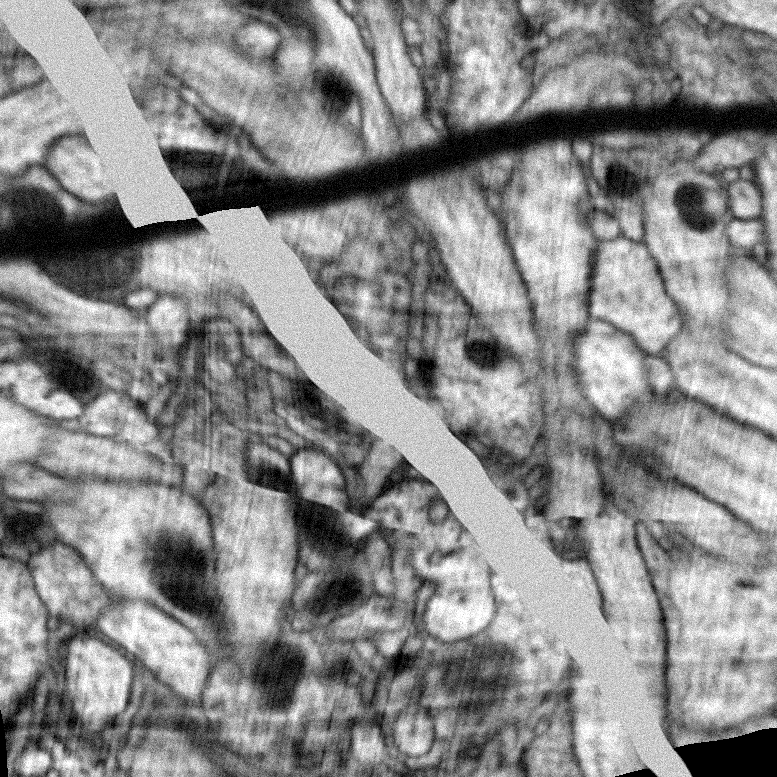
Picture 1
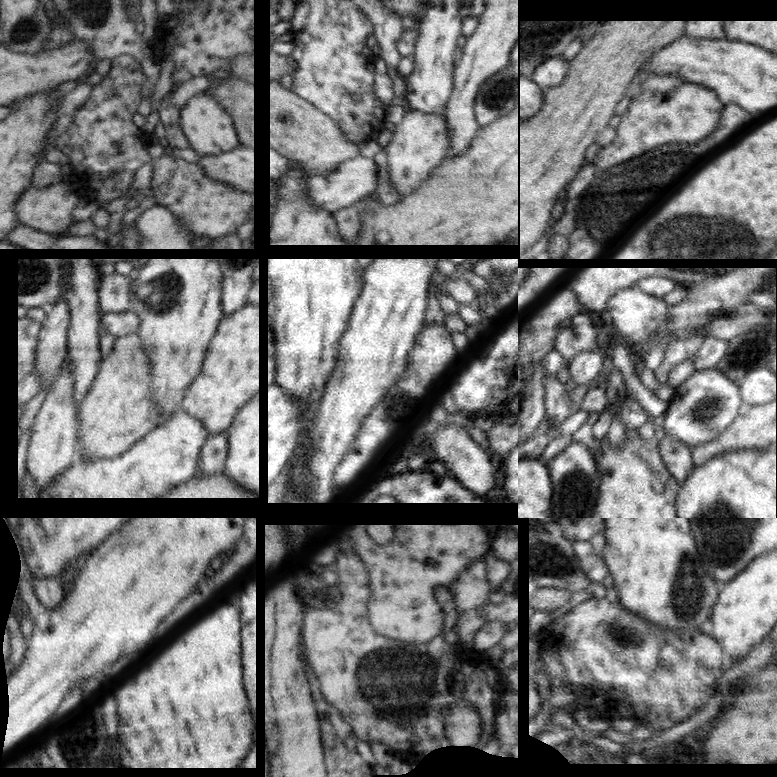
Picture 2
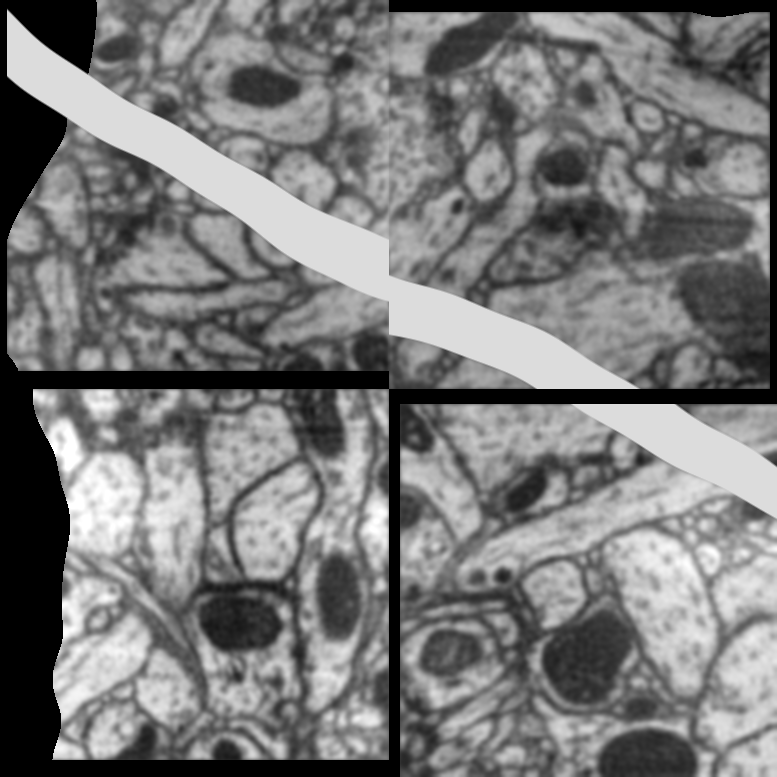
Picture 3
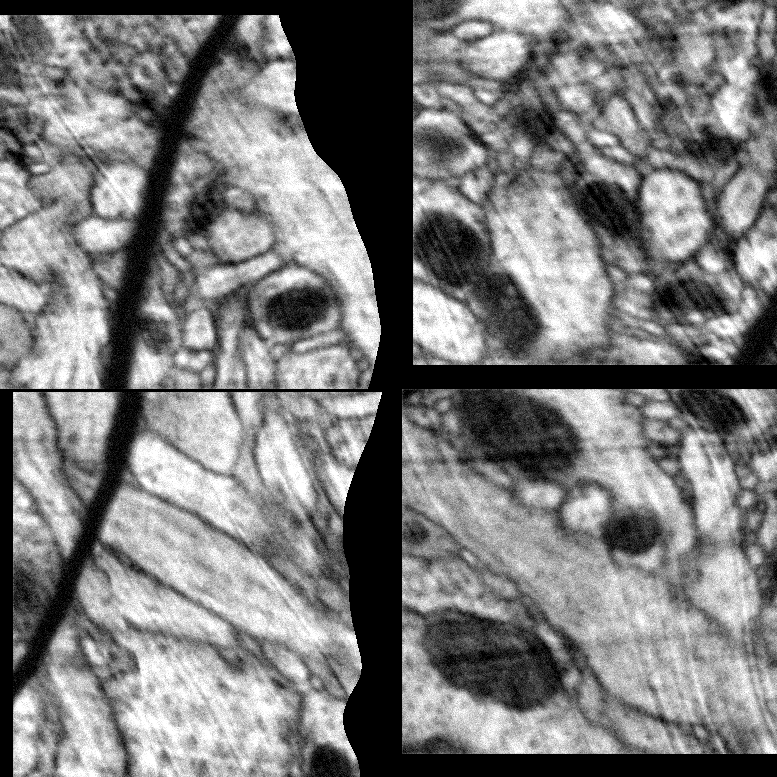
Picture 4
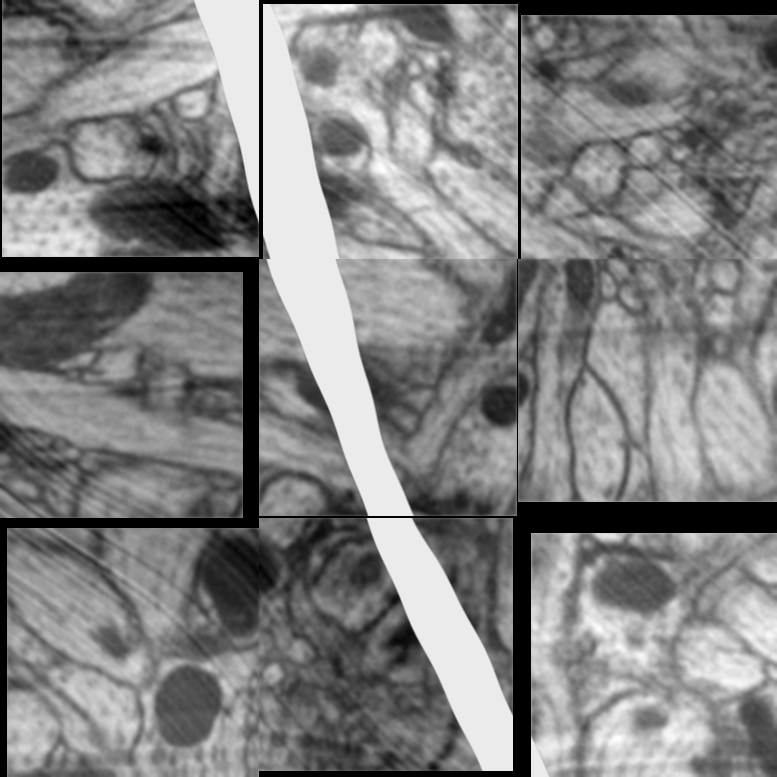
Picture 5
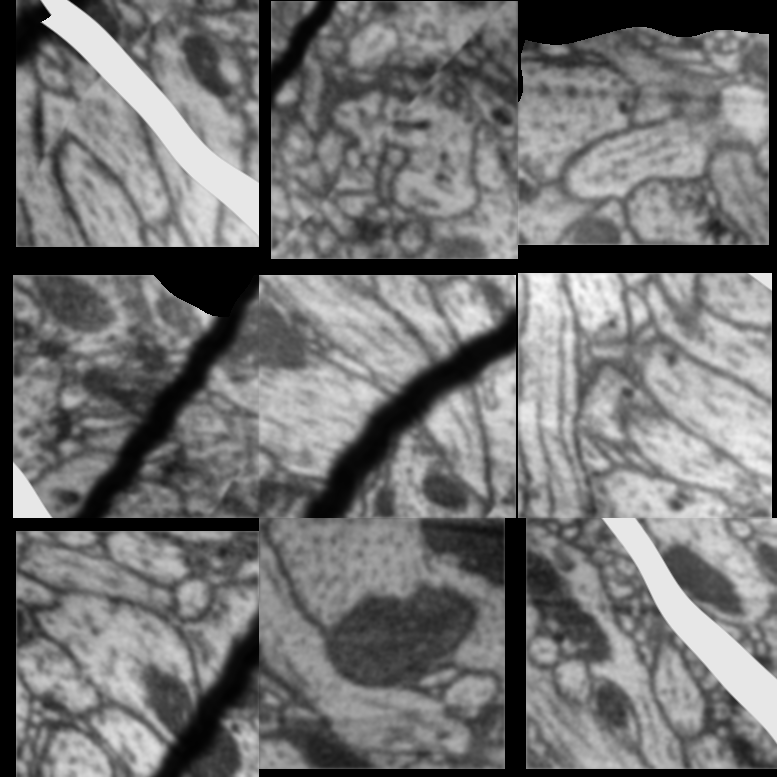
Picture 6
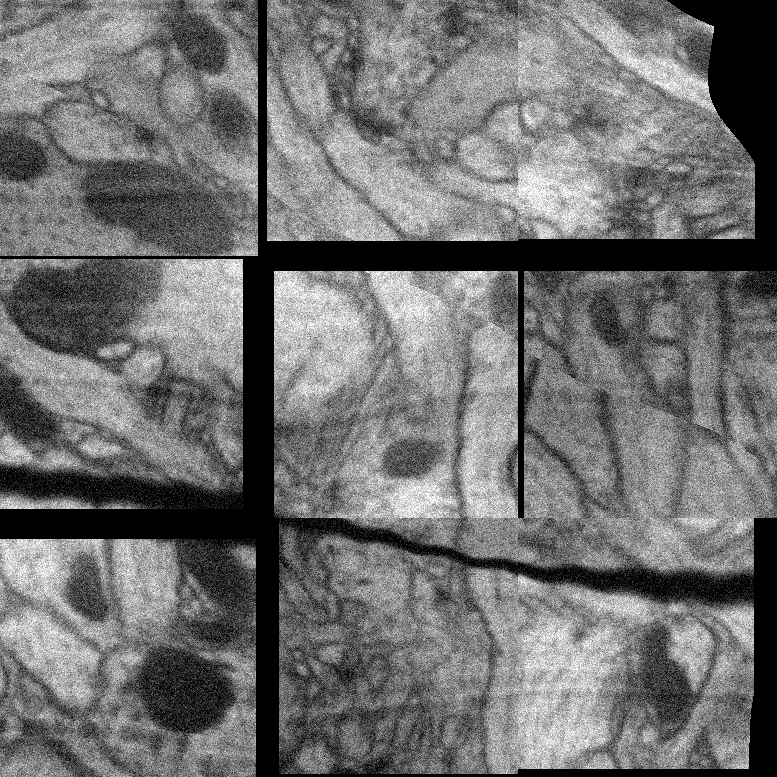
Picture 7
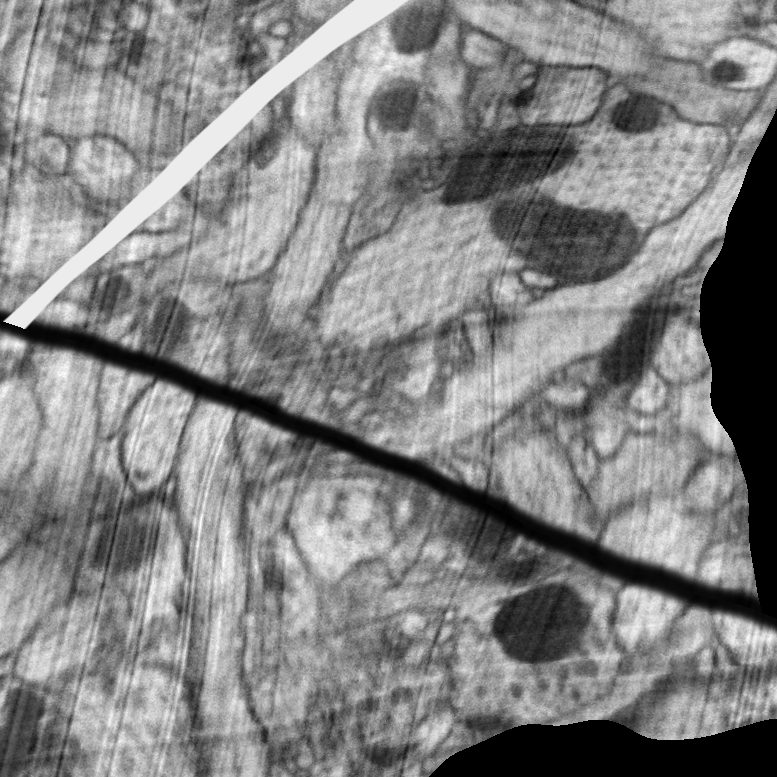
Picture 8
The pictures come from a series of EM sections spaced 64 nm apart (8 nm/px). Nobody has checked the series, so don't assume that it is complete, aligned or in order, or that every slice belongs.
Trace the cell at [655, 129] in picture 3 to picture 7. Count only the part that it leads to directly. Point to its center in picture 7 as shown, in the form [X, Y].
[149, 62]

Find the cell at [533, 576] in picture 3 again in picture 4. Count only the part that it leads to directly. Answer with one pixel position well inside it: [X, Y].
[676, 213]

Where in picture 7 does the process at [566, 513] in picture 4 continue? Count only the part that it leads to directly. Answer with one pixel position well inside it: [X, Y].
[182, 92]

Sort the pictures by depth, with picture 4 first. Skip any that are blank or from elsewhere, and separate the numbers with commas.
4, 2, 1, 6, 7, 8, 5, 3

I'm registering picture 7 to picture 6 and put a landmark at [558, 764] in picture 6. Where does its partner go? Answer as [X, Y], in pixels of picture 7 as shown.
[212, 184]

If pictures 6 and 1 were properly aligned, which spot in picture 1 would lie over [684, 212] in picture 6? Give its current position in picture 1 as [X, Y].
[164, 117]

